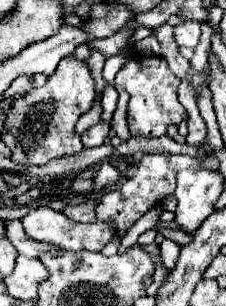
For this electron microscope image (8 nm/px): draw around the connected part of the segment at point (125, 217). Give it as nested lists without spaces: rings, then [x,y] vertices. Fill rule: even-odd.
[[[144,155],[142,163],[132,179],[128,179],[120,189],[108,191],[98,207],[96,217],[98,219],[114,219],[118,225],[118,231],[128,231],[150,207],[154,207],[164,195],[170,195],[176,189],[176,173],[182,169],[194,169],[200,163],[194,157],[188,155]]]

